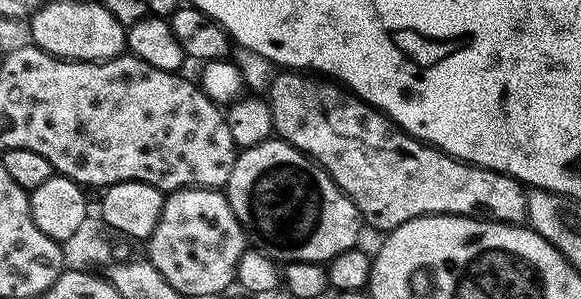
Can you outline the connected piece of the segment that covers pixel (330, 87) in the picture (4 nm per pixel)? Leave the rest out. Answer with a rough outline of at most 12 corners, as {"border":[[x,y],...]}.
{"border":[[279,71],[274,132],[375,229],[526,222],[528,190]]}

